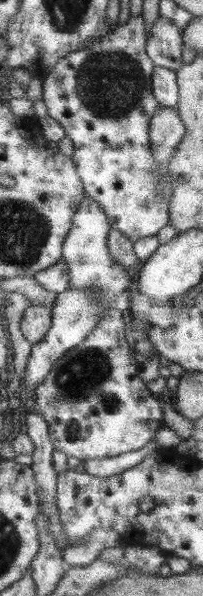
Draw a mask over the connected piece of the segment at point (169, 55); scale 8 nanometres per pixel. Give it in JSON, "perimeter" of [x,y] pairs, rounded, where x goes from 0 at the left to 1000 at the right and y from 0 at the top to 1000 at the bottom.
{"perimeter":[[[788,27],[744,49],[749,62],[724,72],[724,87],[778,112],[877,119],[911,106],[901,101],[906,59],[847,34]]]}

